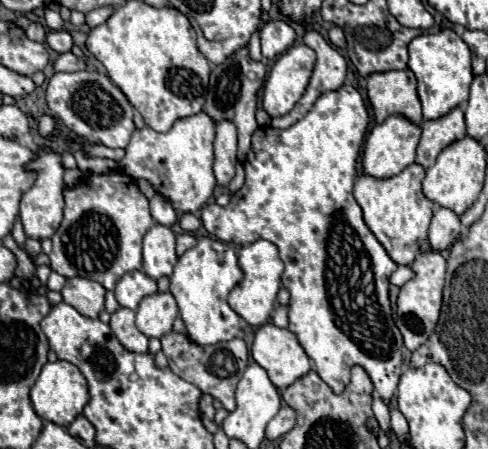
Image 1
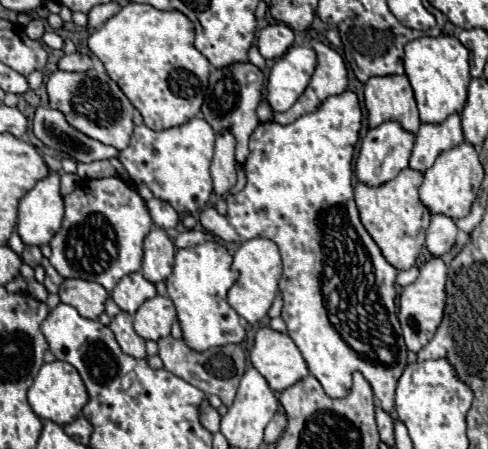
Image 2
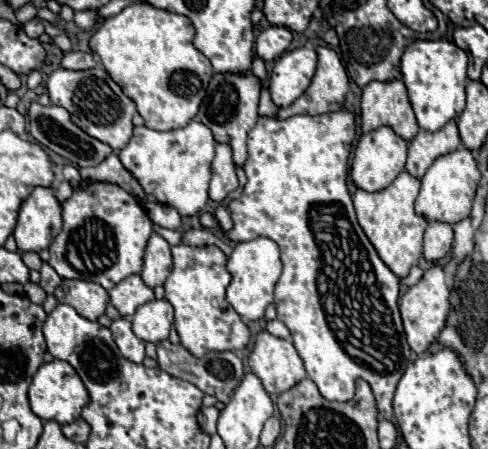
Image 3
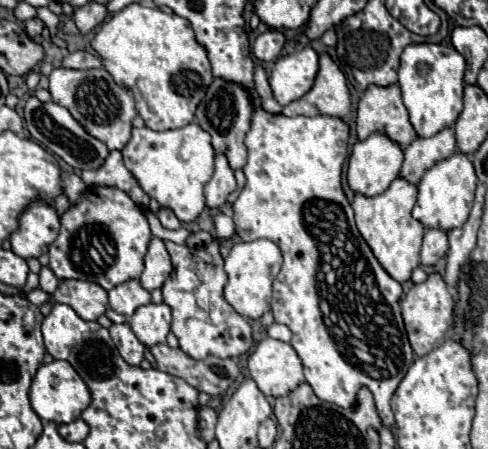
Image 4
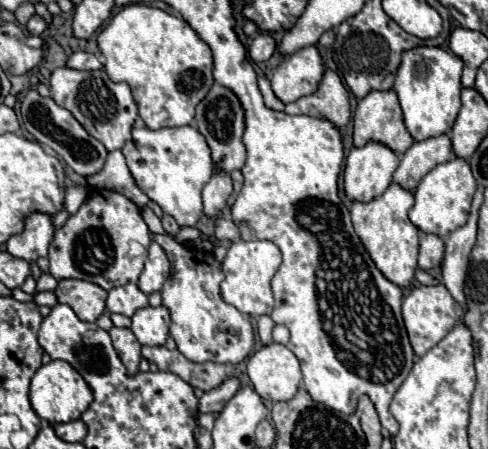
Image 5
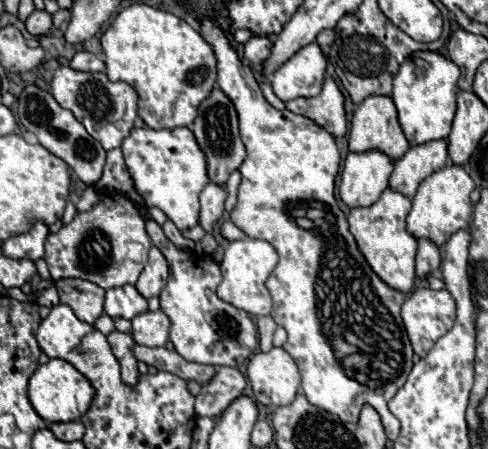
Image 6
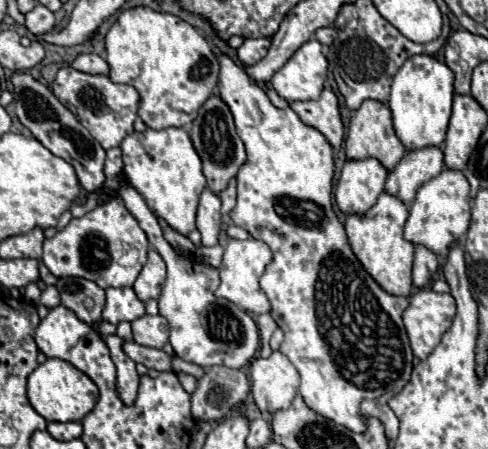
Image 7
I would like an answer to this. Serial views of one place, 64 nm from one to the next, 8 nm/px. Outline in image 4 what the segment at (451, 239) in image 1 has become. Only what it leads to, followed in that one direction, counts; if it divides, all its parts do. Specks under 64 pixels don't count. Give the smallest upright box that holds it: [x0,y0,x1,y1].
[420,228,448,266]

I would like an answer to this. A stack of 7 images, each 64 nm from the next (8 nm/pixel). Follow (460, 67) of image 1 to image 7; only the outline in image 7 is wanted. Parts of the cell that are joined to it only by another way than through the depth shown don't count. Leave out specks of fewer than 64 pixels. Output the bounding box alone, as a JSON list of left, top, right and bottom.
[388,54,454,152]

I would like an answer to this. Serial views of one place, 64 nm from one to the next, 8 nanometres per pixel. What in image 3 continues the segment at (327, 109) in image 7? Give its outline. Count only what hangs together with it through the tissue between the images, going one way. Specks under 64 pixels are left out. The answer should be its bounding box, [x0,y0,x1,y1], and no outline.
[278,48,348,118]

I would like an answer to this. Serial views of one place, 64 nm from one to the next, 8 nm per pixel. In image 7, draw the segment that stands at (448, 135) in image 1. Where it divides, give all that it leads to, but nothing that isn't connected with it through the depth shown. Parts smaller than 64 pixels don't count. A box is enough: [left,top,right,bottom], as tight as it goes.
[384,146,444,204]

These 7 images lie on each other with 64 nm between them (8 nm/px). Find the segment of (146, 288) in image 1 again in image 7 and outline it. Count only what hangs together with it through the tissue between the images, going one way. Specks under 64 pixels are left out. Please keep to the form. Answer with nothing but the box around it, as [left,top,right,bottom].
[102,288,144,324]

